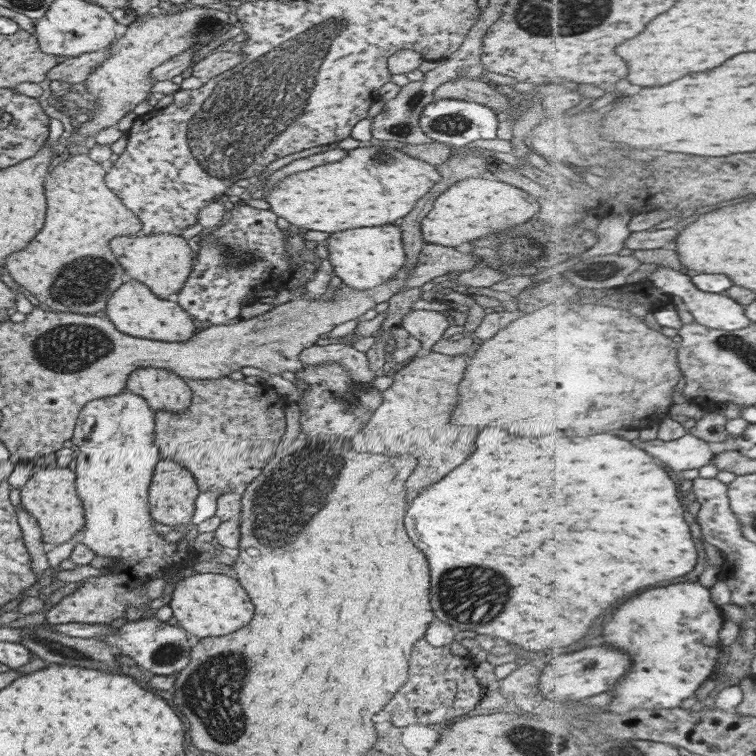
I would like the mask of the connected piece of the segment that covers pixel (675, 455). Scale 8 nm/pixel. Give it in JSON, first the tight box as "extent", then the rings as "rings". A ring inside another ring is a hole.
{"extent":[639,414,716,471],"rings":[[[675,414],[671,418],[679,424],[683,424],[683,428],[687,430],[685,436],[672,441],[655,438],[643,442],[645,446],[643,444],[639,444],[639,446],[675,471],[693,470],[712,464],[716,455],[711,444],[690,433],[690,429],[696,425],[696,421]]]}

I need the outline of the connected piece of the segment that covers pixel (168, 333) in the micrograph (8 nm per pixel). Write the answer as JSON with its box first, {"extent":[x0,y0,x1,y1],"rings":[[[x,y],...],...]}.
{"extent":[101,279,198,342],"rings":[[[132,279],[121,284],[111,298],[107,298],[106,308],[101,312],[113,327],[123,334],[161,342],[185,342],[198,331],[198,323],[184,312],[175,299],[157,298],[149,289]]]}

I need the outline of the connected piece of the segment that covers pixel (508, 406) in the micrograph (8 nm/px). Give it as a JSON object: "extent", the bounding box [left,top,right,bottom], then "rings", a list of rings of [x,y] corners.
{"extent":[449,306,685,436],"rings":[[[544,306],[535,314],[527,314],[527,318],[519,318],[519,322],[511,322],[507,330],[499,330],[495,336],[485,340],[473,356],[467,358],[467,368],[457,386],[457,400],[453,404],[449,422],[459,426],[499,426],[517,436],[545,436],[545,434],[563,434],[563,436],[591,436],[613,432],[621,428],[633,428],[641,418],[657,420],[657,416],[665,415],[673,404],[673,391],[685,374],[679,364],[679,347],[681,344],[671,340],[659,330],[653,330],[627,310],[617,310],[609,306]]]}

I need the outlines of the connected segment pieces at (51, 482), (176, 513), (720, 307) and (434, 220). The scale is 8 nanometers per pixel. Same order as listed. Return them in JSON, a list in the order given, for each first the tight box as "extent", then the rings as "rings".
[{"extent":[20,467,84,548],"rings":[[[45,467],[31,474],[20,488],[20,504],[35,518],[40,528],[40,540],[48,548],[67,542],[84,526],[84,510],[75,490],[75,477],[76,474],[67,467]]]},{"extent":[147,458,199,526],"rings":[[[160,458],[155,465],[148,485],[147,509],[154,522],[165,526],[187,525],[194,511],[194,500],[199,490],[188,470],[177,462]]]},{"extent":[653,266,753,331],"rings":[[[659,266],[653,273],[653,282],[655,282],[655,286],[663,288],[667,294],[678,296],[682,300],[682,306],[686,307],[687,311],[694,317],[694,321],[698,324],[711,329],[731,331],[745,329],[747,326],[752,326],[753,324],[746,316],[746,307],[743,304],[739,304],[737,300],[733,300],[731,296],[723,293],[707,293],[706,291],[701,291],[695,286],[692,278],[689,278],[687,274],[681,274],[677,270]]]},{"extent":[419,176,539,249],"rings":[[[490,176],[459,180],[453,186],[448,186],[443,194],[439,194],[439,198],[433,202],[433,208],[419,222],[422,242],[460,249],[463,242],[471,242],[471,239],[483,238],[487,234],[503,233],[515,224],[521,225],[533,217],[539,207],[535,194],[529,195]]]}]

